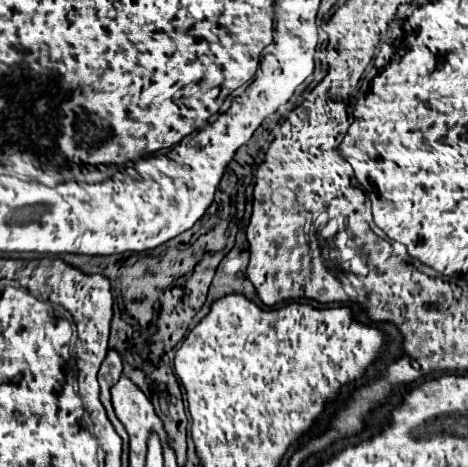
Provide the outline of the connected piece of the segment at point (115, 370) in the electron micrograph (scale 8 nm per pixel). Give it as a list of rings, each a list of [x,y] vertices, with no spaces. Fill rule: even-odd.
[[[109,350],[107,352],[107,358],[103,360],[101,364],[101,370],[99,370],[99,384],[101,384],[101,402],[107,410],[107,416],[111,422],[117,422],[119,418],[115,416],[115,410],[113,410],[113,404],[111,404],[111,386],[115,382],[119,382],[123,374],[123,360],[119,356],[117,350]]]

